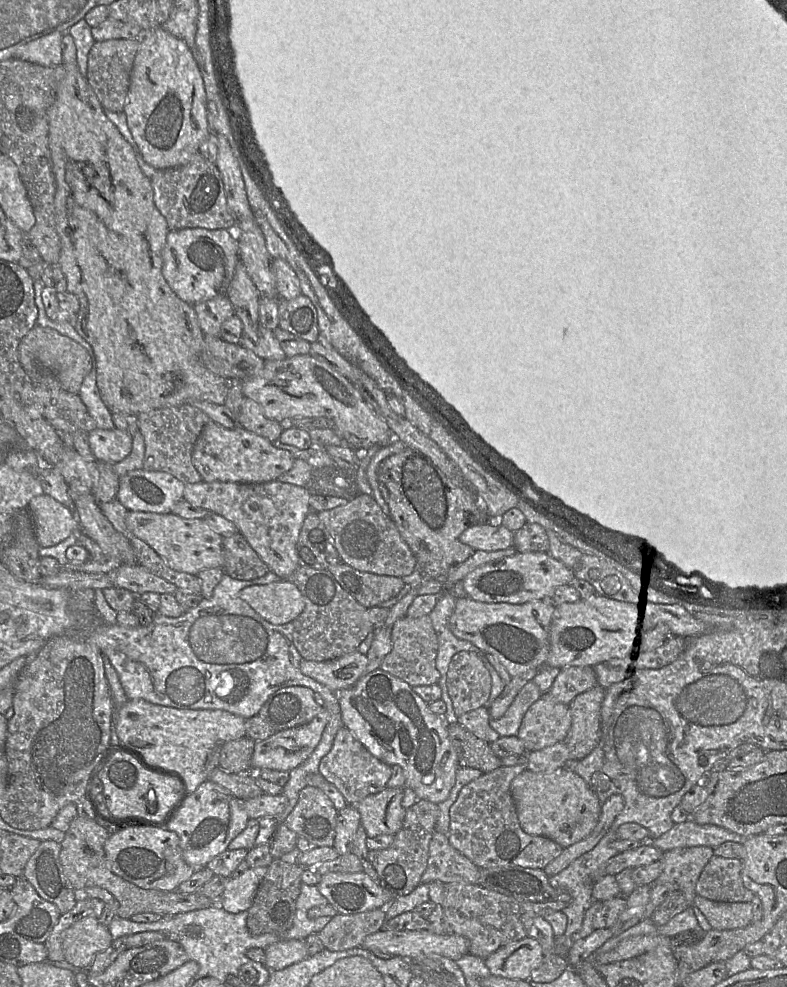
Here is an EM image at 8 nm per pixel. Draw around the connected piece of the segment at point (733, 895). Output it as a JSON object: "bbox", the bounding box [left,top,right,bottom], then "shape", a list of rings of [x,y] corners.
{"bbox":[696,856,755,902],"shape":[[[713,856],[696,884],[696,894],[718,902],[752,902],[755,894],[744,886],[742,860]]]}

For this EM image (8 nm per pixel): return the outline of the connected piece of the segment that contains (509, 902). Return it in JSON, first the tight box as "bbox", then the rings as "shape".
{"bbox":[441,883,568,960],"shape":[[[448,883],[444,884],[444,900],[441,906],[446,922],[446,934],[457,934],[466,938],[469,942],[469,954],[485,960],[500,947],[527,937],[524,924],[526,920],[562,912],[568,903],[563,901],[518,902],[478,884]]]}

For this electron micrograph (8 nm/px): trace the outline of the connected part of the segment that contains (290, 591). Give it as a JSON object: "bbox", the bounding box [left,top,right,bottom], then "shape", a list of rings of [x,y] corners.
{"bbox":[239,580,305,625],"shape":[[[288,580],[249,586],[242,589],[239,596],[262,618],[274,625],[294,621],[305,608],[299,588]]]}

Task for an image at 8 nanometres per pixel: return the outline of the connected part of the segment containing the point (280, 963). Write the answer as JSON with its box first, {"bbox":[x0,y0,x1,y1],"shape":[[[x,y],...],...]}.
{"bbox":[266,940,307,970],"shape":[[[280,940],[266,947],[266,966],[270,970],[282,970],[307,957],[305,940]]]}

